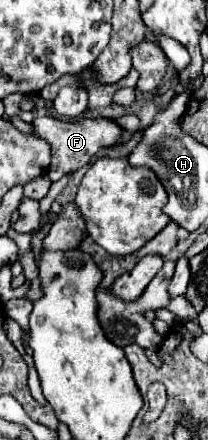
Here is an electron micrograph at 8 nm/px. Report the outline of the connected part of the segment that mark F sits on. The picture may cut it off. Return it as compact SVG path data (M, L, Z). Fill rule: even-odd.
M38 117L30 125L34 129L34 135L48 141L52 147L52 177L50 177L52 181L58 181L66 173L78 171L80 167L88 165L90 159L102 147L110 147L122 135L122 129L112 119L104 119L104 117L96 117L96 119L82 117L82 119L74 119L74 121L64 121L64 119L54 119L54 117Z

